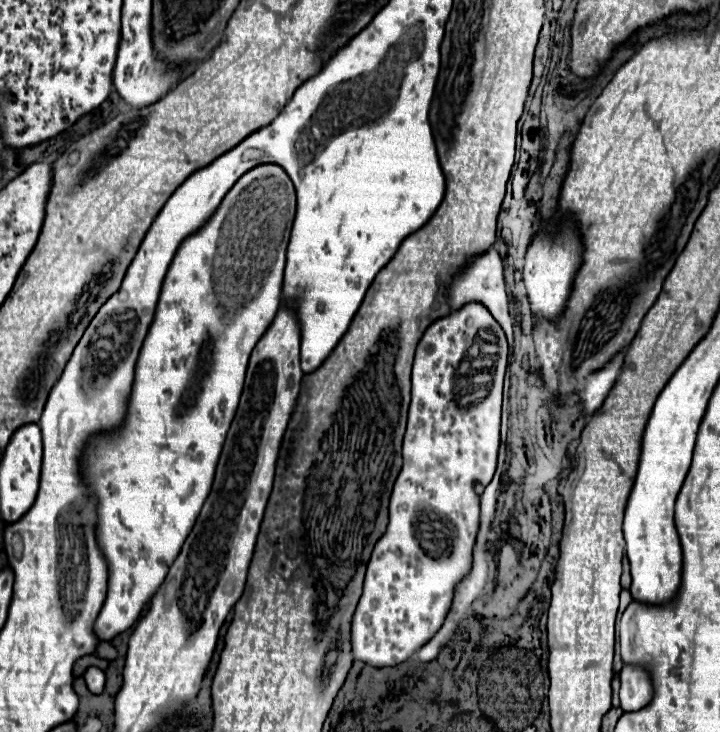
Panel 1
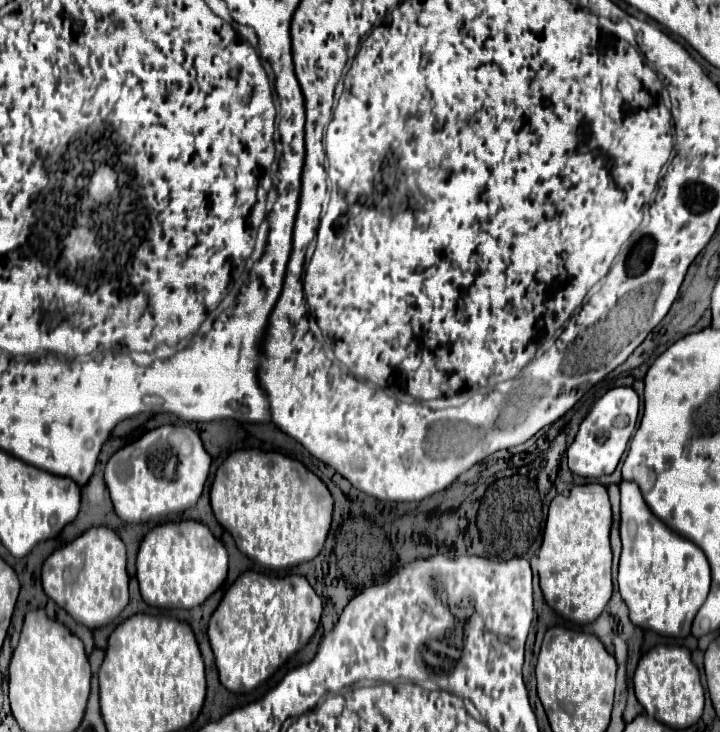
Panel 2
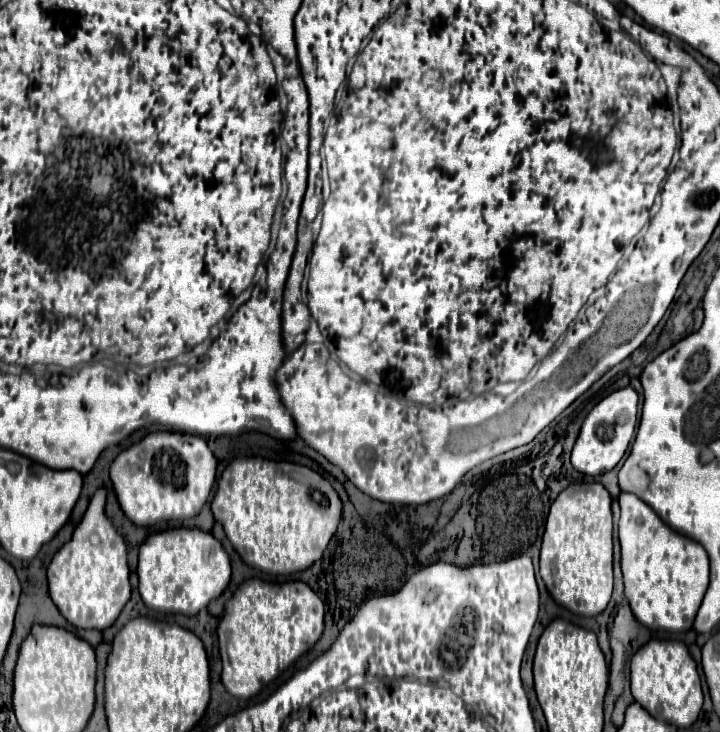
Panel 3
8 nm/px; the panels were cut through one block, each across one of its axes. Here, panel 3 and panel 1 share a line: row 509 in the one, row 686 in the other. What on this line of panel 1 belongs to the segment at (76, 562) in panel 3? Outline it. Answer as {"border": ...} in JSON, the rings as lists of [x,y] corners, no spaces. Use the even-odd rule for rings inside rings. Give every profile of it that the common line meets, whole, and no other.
{"border":[[[88,668],[84,672],[84,680],[86,680],[86,686],[90,692],[94,694],[100,694],[104,690],[104,682],[106,682],[106,676],[100,668]]]}

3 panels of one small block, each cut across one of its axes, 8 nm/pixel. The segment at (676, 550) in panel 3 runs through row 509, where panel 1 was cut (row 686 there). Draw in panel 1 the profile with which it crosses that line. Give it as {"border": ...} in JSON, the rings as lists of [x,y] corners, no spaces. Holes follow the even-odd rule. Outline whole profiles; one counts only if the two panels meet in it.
{"border":[[[624,666],[620,672],[620,702],[624,712],[636,712],[650,704],[652,684],[646,670],[636,666]]]}

